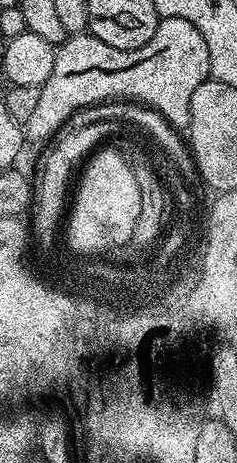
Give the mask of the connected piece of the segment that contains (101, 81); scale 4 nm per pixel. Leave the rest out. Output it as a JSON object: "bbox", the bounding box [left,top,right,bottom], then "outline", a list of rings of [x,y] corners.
{"bbox":[22,18,210,143],"outline":[[[161,18],[154,36],[150,36],[142,48],[133,50],[110,48],[110,44],[102,44],[102,40],[87,32],[77,34],[57,49],[54,72],[50,72],[50,80],[40,87],[38,104],[30,120],[22,123],[24,136],[29,143],[55,139],[71,114],[113,100],[149,106],[173,128],[184,128],[190,114],[190,96],[198,84],[209,81],[209,78],[210,54],[206,40],[190,20]]]}

